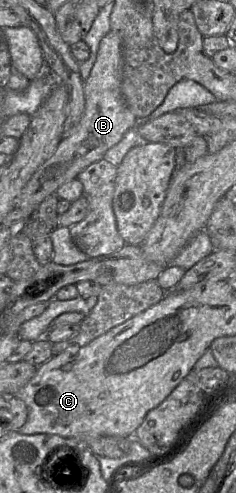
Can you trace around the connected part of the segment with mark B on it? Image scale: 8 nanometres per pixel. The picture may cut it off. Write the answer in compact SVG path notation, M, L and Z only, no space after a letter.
M110 30L100 41L96 60L84 83L85 108L76 131L61 140L54 154L33 174L19 197L17 208L22 210L26 217L29 218L38 205L50 195L55 194L60 186L77 178L89 165L103 159L105 153L115 146L130 128L137 124L137 117L128 108L121 93L122 67L122 42L119 35Z

